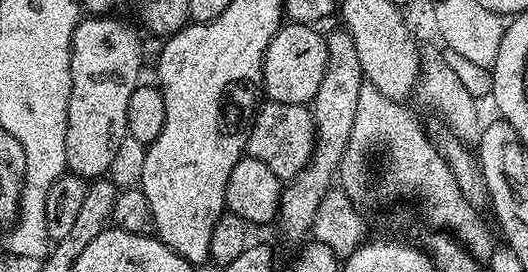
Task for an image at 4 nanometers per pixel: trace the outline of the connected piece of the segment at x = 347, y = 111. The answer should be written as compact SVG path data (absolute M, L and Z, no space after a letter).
M345 28L337 29L325 35L328 64L324 64L324 76L320 80L320 88L316 88L312 103L316 135L314 151L299 174L285 183L281 194L276 222L280 224L283 234L292 240L309 235L315 212L324 195L335 185L334 173L346 149L352 146L356 106L360 100L364 75L360 68L360 56L356 56L356 44L352 44L352 36Z

